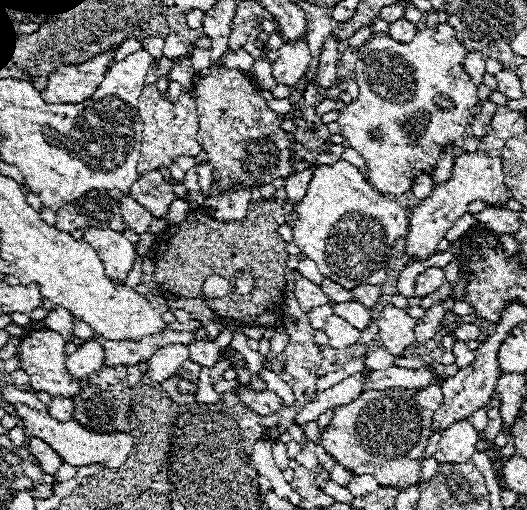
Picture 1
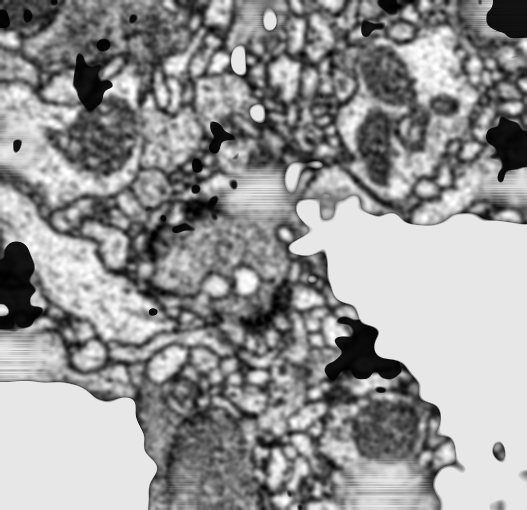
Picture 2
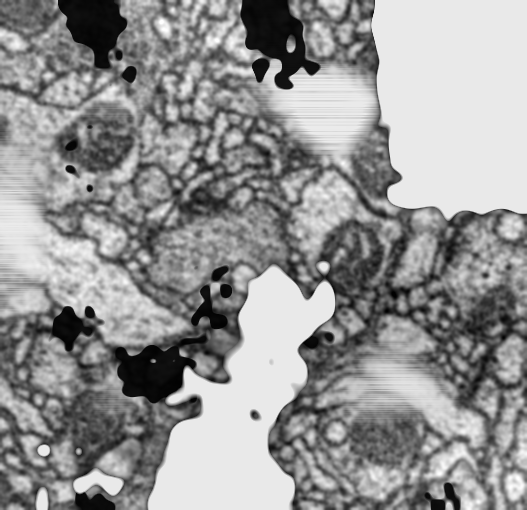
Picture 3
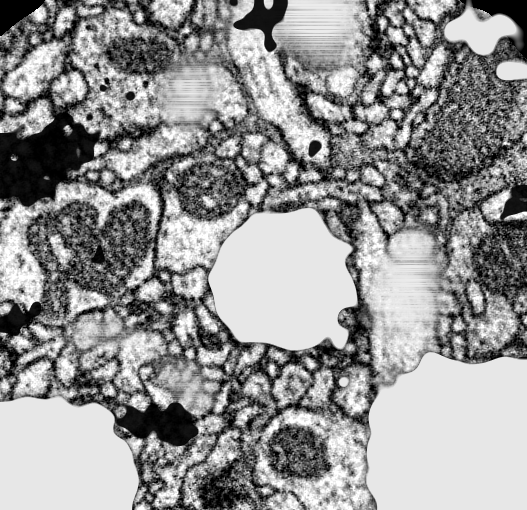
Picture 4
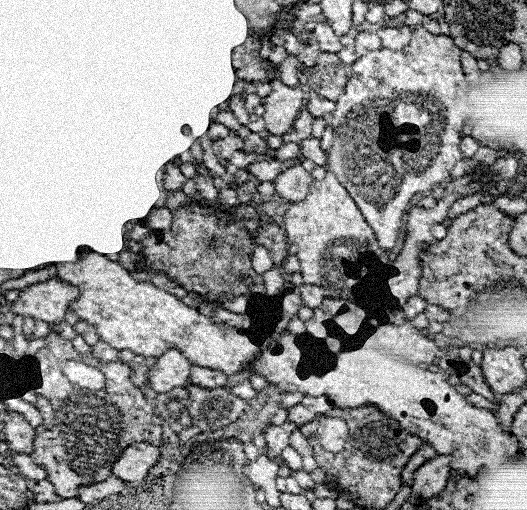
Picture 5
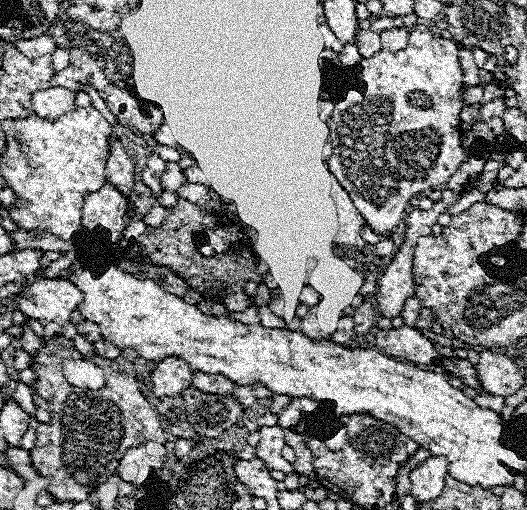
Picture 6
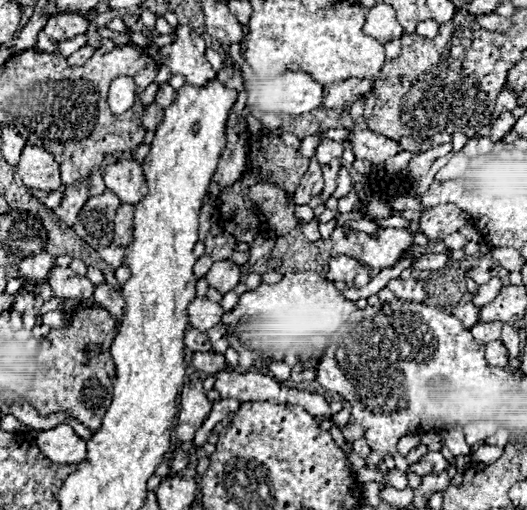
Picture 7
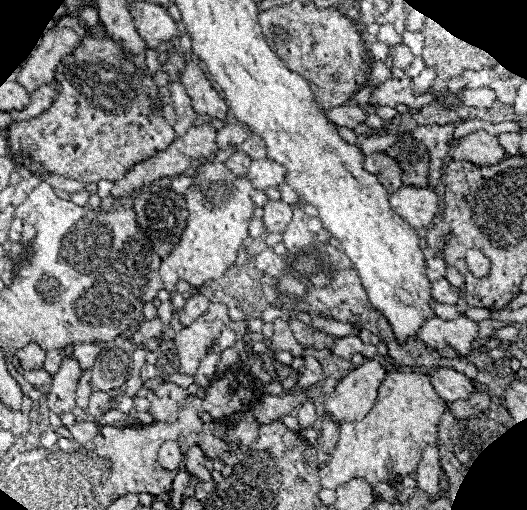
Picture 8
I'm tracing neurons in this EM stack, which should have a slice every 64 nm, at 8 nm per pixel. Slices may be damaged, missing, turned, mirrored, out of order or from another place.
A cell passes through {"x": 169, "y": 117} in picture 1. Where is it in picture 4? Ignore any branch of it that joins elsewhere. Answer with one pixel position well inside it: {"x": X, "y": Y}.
{"x": 256, "y": 386}

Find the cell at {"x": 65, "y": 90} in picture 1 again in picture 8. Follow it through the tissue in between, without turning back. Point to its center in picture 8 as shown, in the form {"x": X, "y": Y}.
{"x": 353, "y": 496}

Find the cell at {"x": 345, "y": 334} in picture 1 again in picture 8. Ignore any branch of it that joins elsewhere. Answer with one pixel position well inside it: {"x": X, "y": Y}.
{"x": 265, "y": 172}

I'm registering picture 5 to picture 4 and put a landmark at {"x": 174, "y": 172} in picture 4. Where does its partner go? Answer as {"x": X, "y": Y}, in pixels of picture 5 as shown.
{"x": 386, "y": 249}

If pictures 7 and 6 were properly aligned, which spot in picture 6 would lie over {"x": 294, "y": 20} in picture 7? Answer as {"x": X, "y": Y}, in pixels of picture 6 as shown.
{"x": 35, "y": 193}

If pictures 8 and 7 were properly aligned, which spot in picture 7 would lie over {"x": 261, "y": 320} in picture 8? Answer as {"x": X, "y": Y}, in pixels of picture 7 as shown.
{"x": 312, "y": 211}

